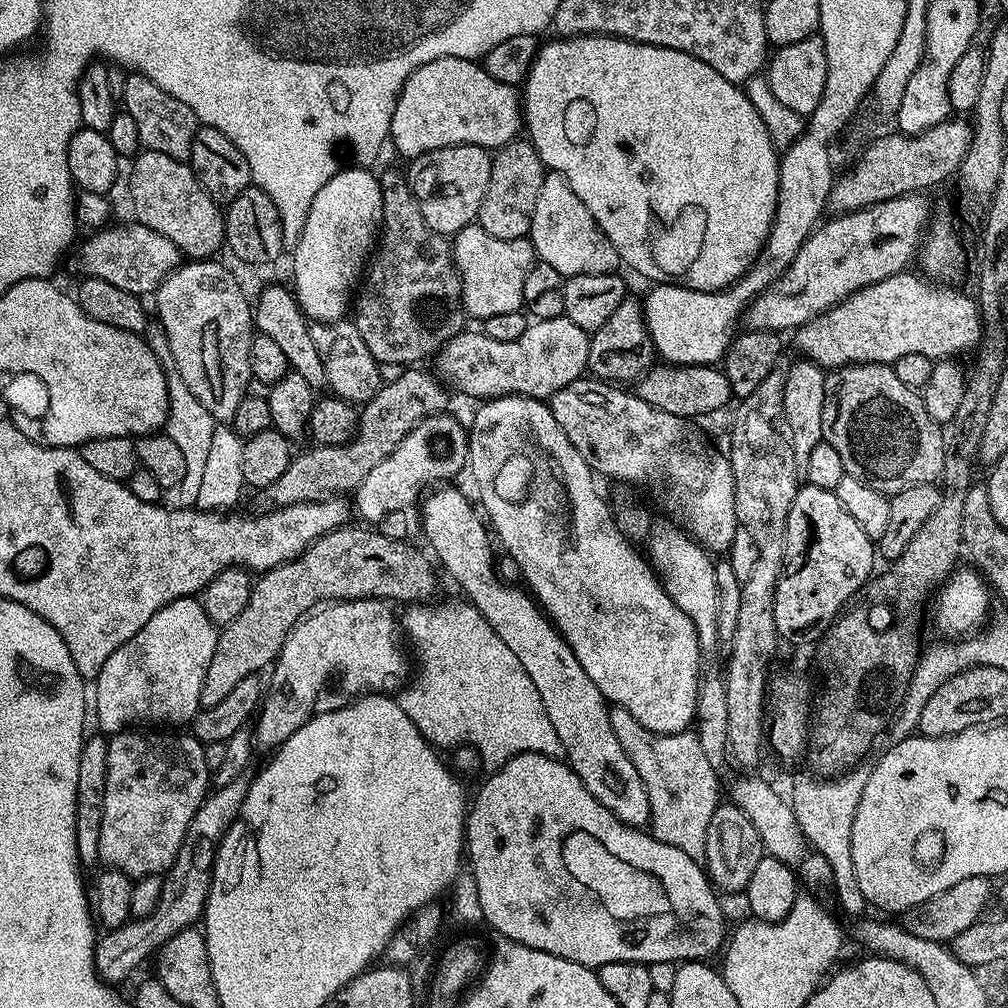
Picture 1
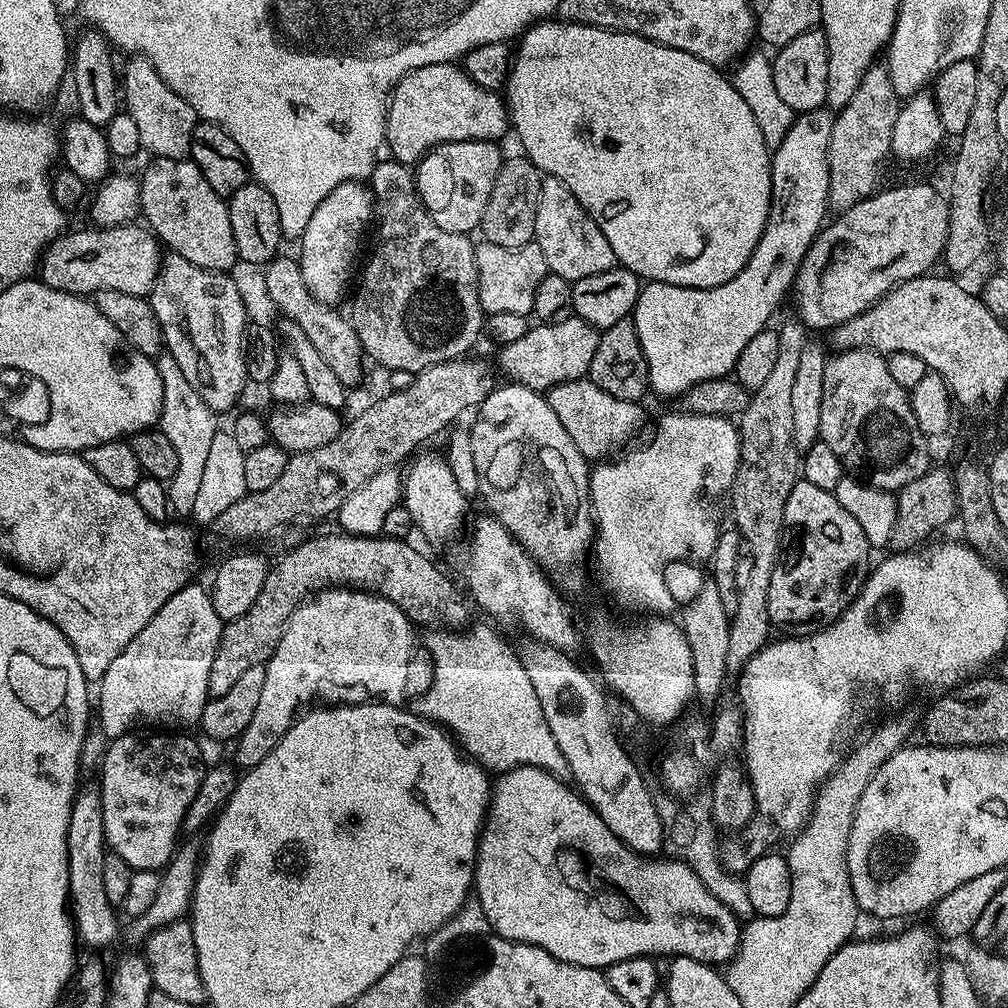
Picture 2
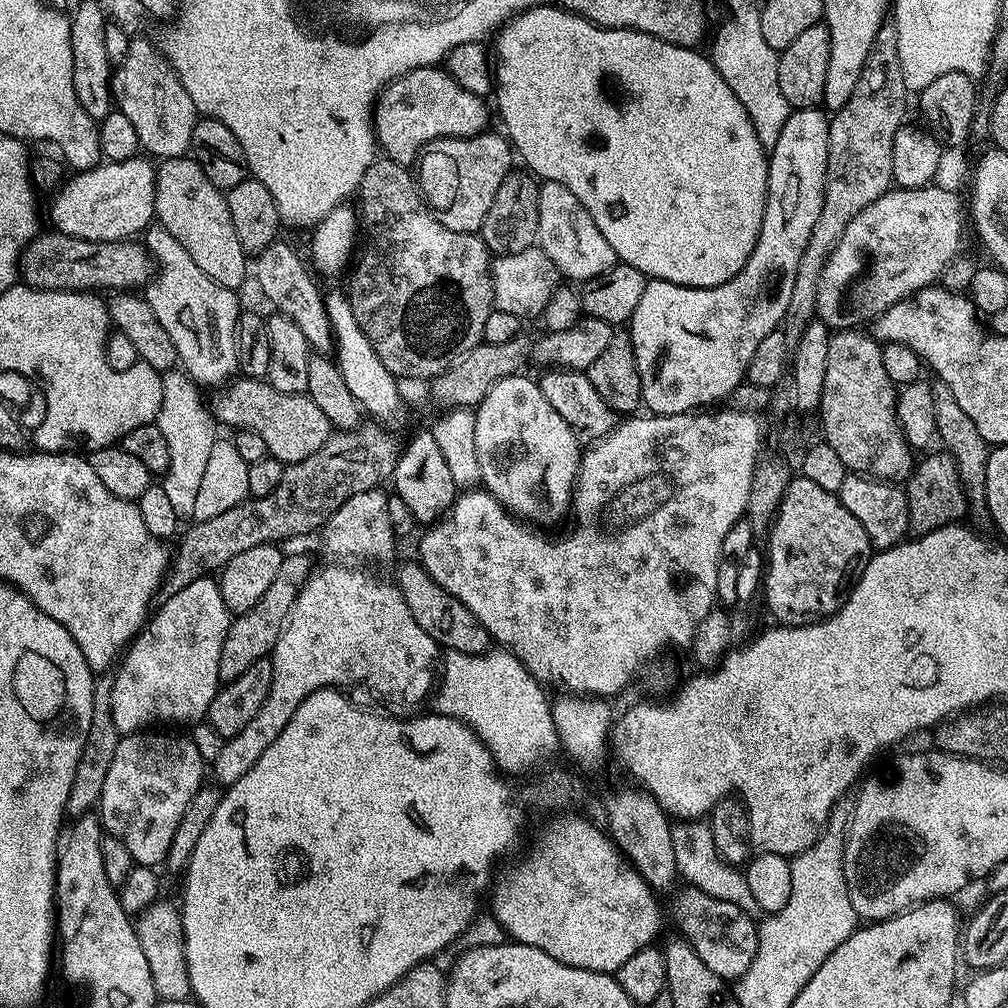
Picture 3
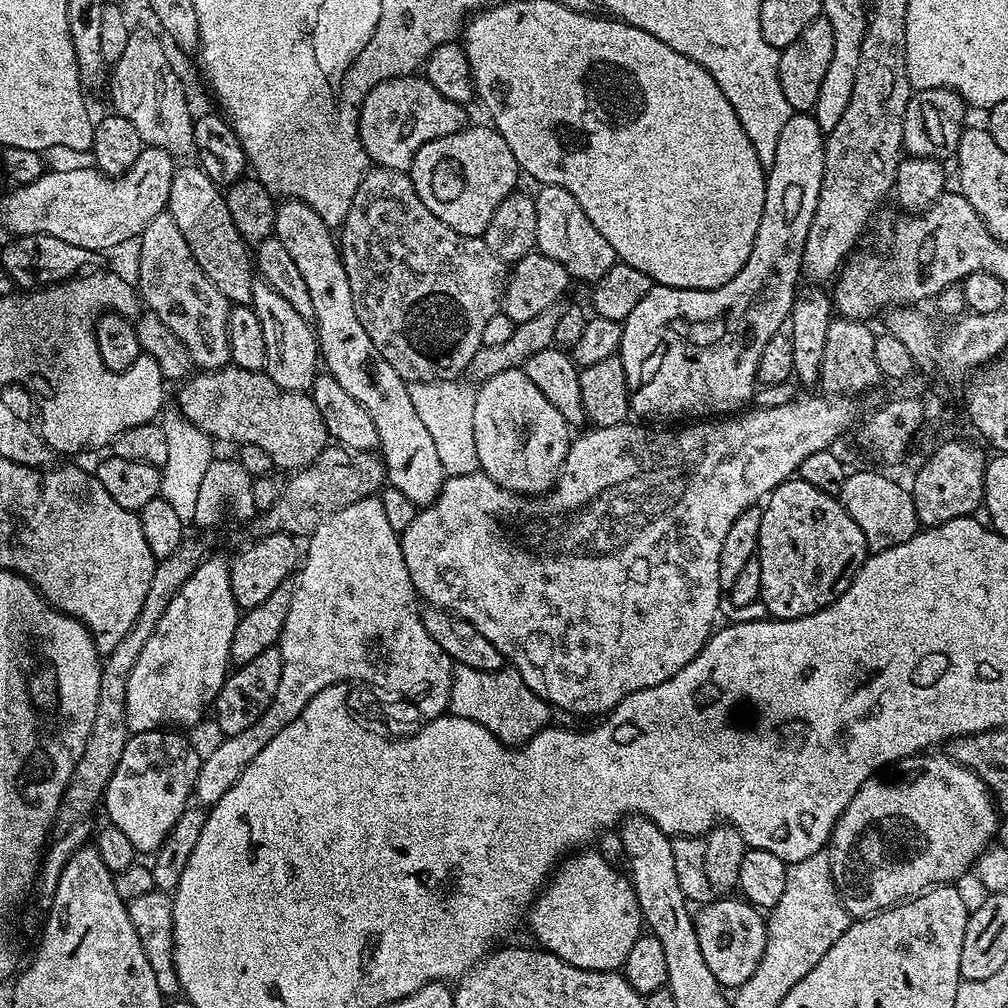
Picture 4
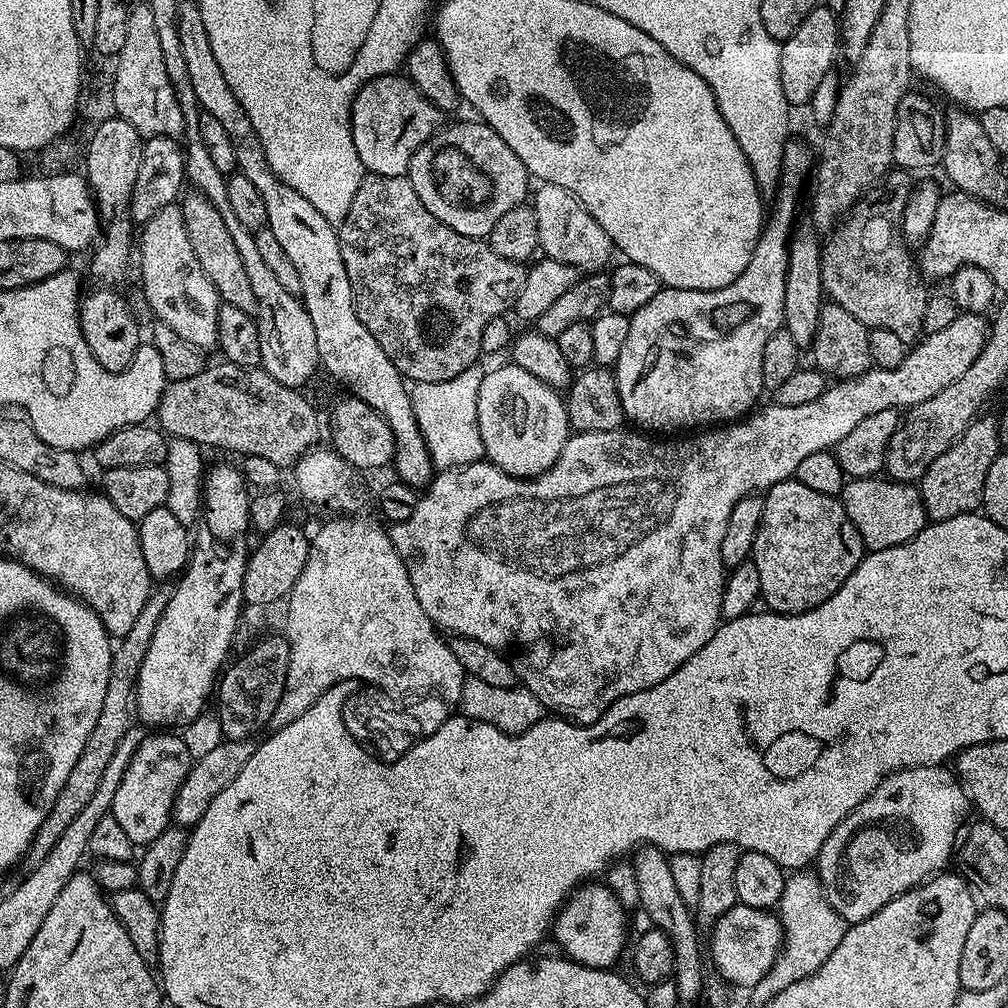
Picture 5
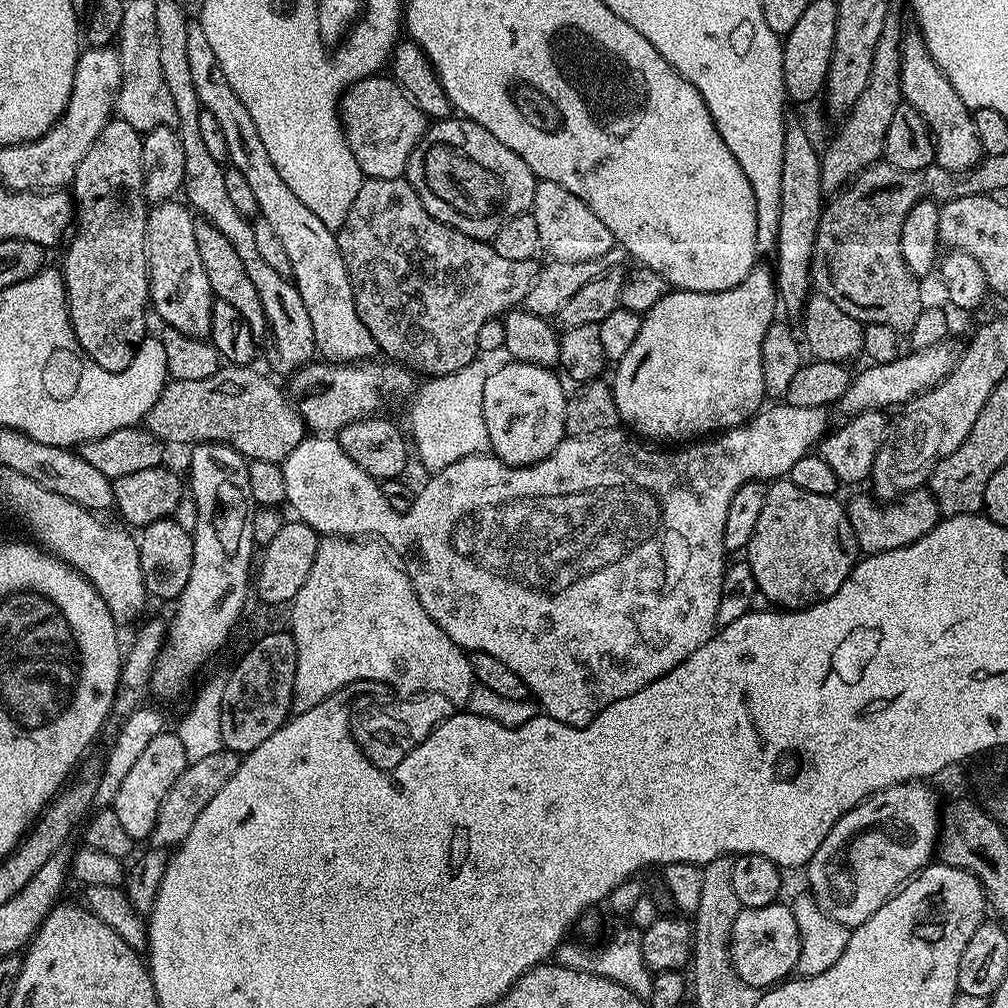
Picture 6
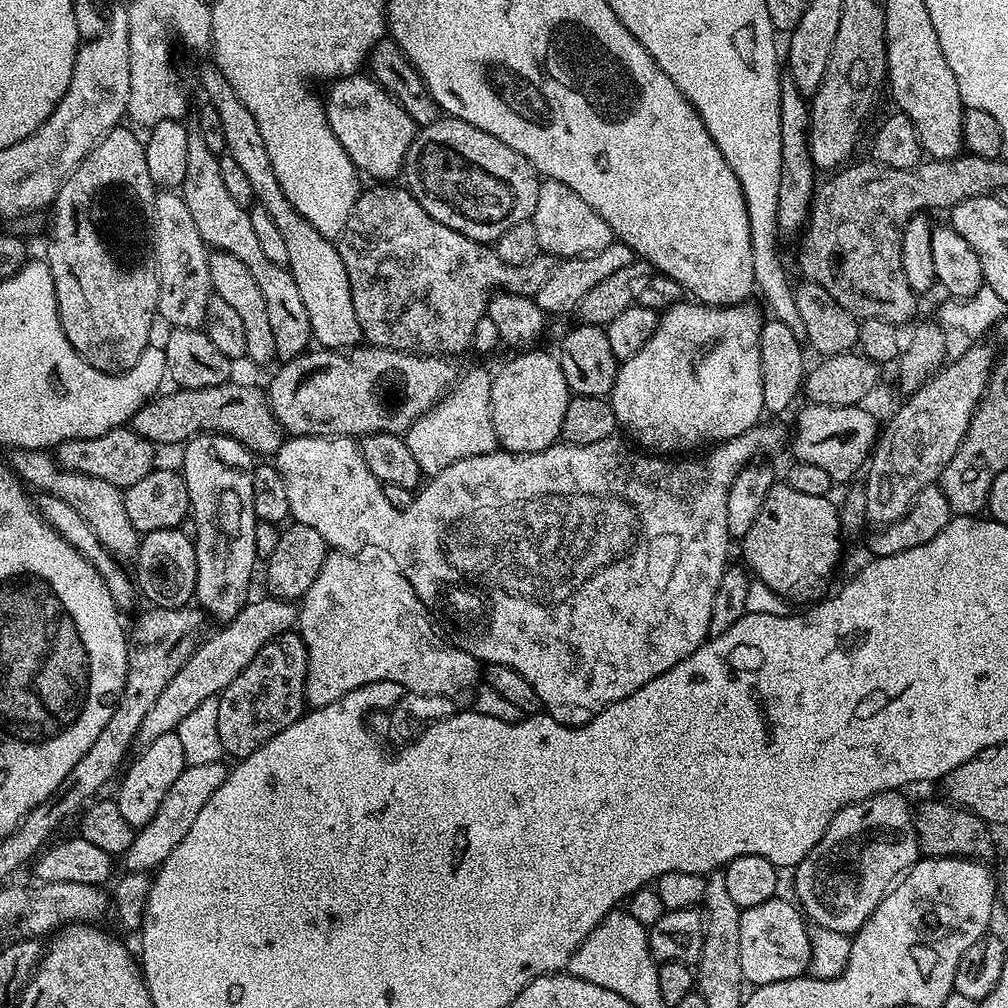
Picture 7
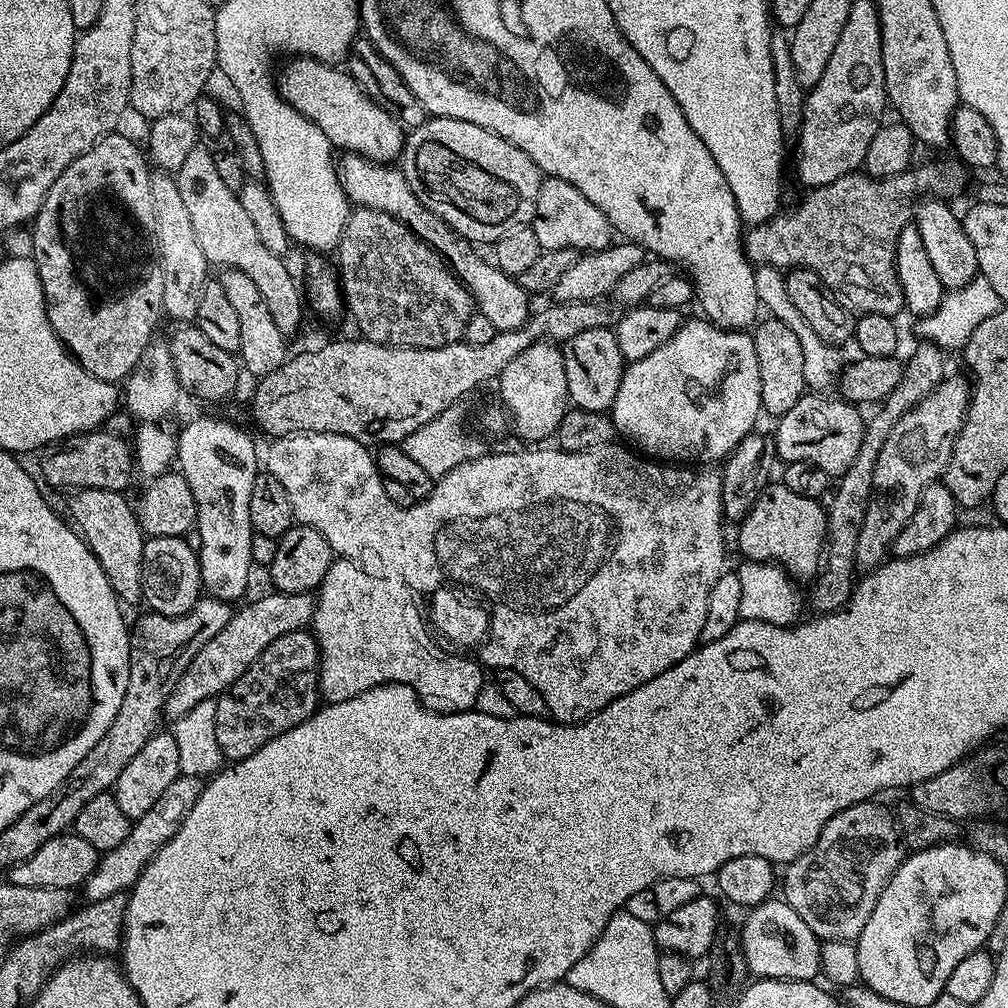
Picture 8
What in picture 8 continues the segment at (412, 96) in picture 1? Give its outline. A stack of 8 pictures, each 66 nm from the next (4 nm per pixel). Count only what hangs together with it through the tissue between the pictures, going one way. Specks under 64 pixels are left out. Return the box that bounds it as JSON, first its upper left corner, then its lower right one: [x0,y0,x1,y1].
[278,56,405,164]

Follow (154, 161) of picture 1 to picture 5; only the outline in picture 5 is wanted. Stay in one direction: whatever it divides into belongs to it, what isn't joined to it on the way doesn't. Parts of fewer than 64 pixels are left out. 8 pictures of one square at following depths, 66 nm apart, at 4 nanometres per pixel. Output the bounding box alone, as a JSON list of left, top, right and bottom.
[182,192,256,313]

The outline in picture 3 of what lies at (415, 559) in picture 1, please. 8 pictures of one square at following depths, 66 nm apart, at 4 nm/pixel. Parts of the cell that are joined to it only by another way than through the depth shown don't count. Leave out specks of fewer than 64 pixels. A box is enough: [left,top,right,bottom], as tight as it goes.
[218,555,490,682]

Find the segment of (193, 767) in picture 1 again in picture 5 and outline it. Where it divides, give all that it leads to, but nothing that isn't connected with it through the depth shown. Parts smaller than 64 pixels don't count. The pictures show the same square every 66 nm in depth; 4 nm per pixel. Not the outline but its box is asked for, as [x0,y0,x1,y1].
[110,730,193,846]

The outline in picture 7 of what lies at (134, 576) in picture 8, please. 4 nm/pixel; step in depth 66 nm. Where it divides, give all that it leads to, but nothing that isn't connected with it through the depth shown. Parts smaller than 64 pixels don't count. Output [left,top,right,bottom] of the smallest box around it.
[10,448,141,562]

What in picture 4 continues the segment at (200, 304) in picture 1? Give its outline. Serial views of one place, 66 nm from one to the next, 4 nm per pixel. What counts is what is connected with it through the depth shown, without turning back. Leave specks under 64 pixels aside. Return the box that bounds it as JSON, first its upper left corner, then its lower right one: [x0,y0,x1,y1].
[138,210,229,370]

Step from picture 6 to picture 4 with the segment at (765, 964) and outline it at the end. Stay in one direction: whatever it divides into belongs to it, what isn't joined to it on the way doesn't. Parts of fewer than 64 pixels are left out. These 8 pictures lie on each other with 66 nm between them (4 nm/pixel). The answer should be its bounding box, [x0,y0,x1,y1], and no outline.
[694,898,768,990]

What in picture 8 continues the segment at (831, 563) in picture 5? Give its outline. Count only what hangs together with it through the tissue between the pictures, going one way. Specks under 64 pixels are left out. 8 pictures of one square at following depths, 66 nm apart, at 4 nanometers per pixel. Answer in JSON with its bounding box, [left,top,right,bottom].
[738,482,828,582]

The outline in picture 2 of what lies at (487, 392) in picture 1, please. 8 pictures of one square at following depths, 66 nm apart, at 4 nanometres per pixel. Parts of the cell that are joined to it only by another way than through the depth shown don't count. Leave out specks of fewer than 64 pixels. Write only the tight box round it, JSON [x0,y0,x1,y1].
[499,315,601,394]

